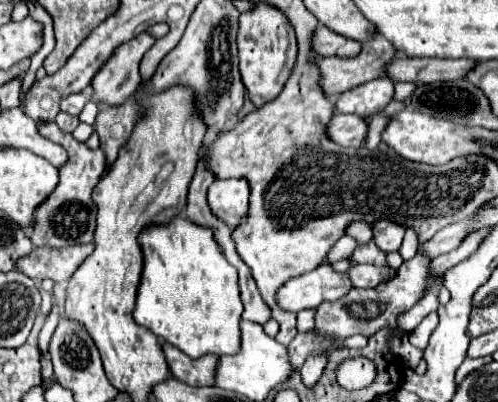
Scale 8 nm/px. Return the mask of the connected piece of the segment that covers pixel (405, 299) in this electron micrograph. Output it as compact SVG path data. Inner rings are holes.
M415 254L411 260L401 264L401 268L397 270L397 274L391 280L381 282L379 286L375 286L371 290L351 288L351 292L347 292L343 298L339 298L335 302L319 304L317 312L315 312L315 328L313 328L315 334L321 338L327 338L327 340L343 340L353 334L361 334L361 336L369 338L383 326L389 326L395 332L395 336L391 340L391 350L399 356L405 356L405 360L409 362L409 368L415 368L423 360L423 350L409 344L407 334L397 328L397 316L401 312L409 310L423 296L427 272L429 272L429 258L425 258L423 254Z

